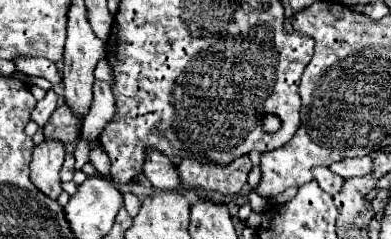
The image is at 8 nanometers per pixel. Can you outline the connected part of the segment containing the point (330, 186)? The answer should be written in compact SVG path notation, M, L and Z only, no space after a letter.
M315 167L313 177L319 183L319 187L329 195L337 195L341 191L341 187L343 187L343 181L345 181L343 177L333 173L329 167Z

